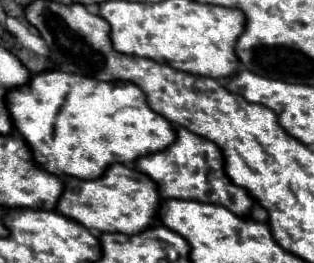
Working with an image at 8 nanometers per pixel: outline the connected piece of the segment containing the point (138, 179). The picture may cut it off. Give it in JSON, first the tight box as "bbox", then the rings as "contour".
{"bbox":[55,164,159,234],"contour":[[[111,164],[105,174],[95,180],[65,178],[65,190],[55,204],[55,212],[79,222],[91,232],[137,234],[157,218],[159,202],[157,186],[145,174],[123,164]]]}

